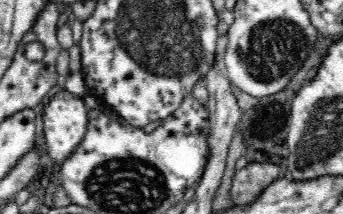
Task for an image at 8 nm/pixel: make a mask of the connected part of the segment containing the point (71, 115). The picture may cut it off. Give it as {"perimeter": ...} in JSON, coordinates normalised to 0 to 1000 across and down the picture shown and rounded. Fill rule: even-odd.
{"perimeter":[[[192,421],[160,435],[128,486],[117,533],[125,589],[125,626],[137,659],[134,692],[152,748],[181,757],[210,720],[210,701],[233,673],[245,617],[251,617],[251,579],[257,579],[257,519],[245,491],[242,453],[213,444]]]}

